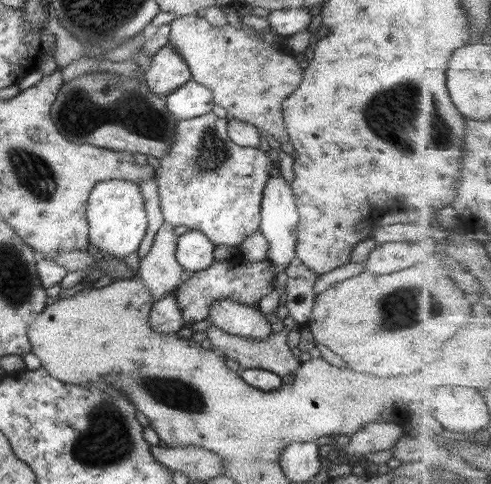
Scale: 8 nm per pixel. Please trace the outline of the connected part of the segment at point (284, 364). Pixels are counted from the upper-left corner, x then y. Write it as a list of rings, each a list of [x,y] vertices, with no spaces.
[[[214,324],[207,326],[203,332],[206,335],[206,339],[210,341],[210,345],[215,348],[215,351],[219,352],[224,358],[238,362],[240,370],[258,368],[264,371],[270,371],[270,373],[274,373],[278,377],[284,377],[284,375],[288,375],[288,373],[297,370],[300,363],[297,358],[292,356],[289,350],[290,347],[285,343],[286,336],[292,329],[296,329],[296,327],[283,327],[279,332],[270,334],[264,340],[230,335],[218,329]]]

